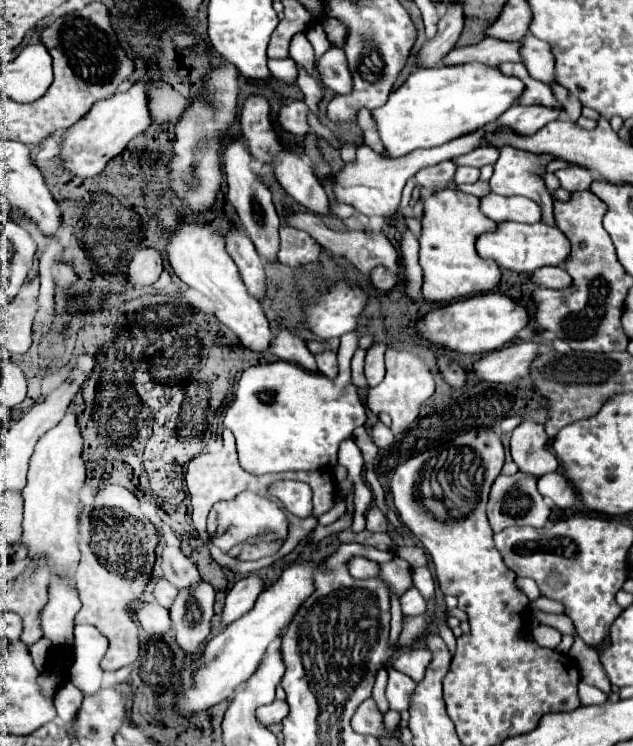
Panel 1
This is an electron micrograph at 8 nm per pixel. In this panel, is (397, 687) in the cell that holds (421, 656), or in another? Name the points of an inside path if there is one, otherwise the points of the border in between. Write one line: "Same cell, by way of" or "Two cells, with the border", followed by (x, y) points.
Two cells, with the border (389, 664), (392, 667), (394, 667), (394, 669), (401, 671), (403, 674), (408, 675), (408, 677), (411, 677), (415, 682)

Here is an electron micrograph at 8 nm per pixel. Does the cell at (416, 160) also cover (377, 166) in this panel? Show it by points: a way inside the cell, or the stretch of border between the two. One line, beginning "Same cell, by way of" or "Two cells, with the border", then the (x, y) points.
Same cell, by way of (397, 165)

